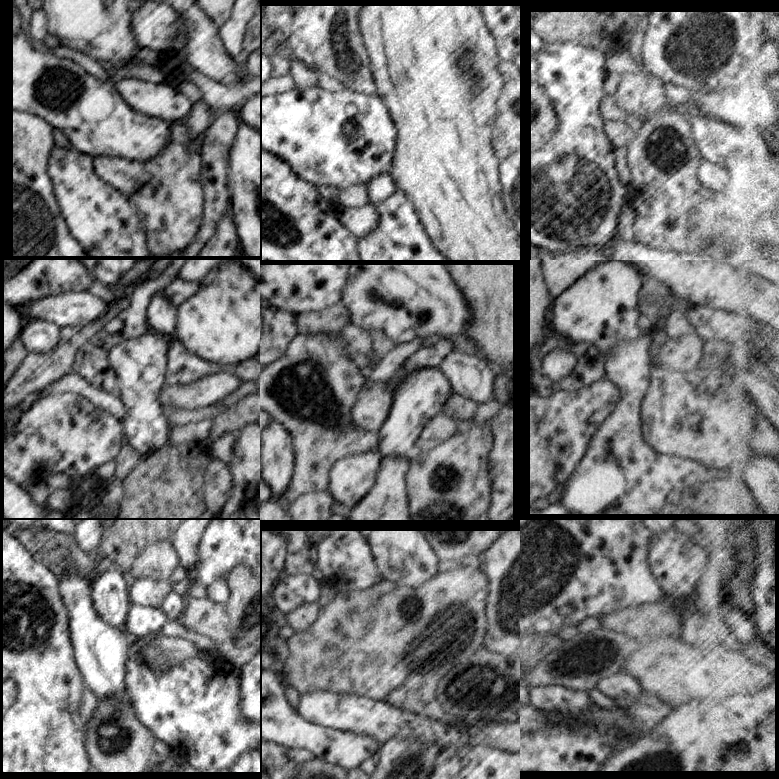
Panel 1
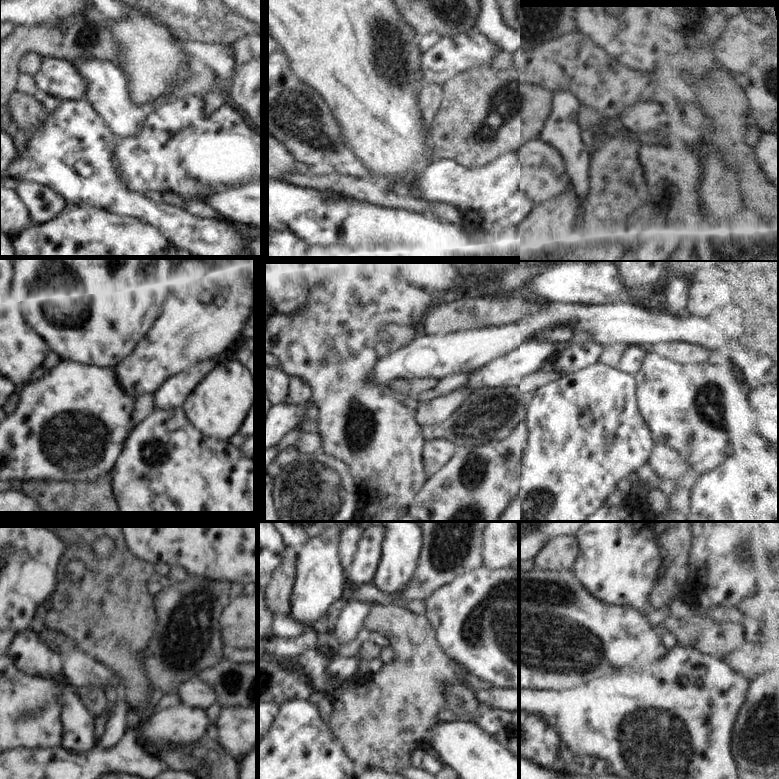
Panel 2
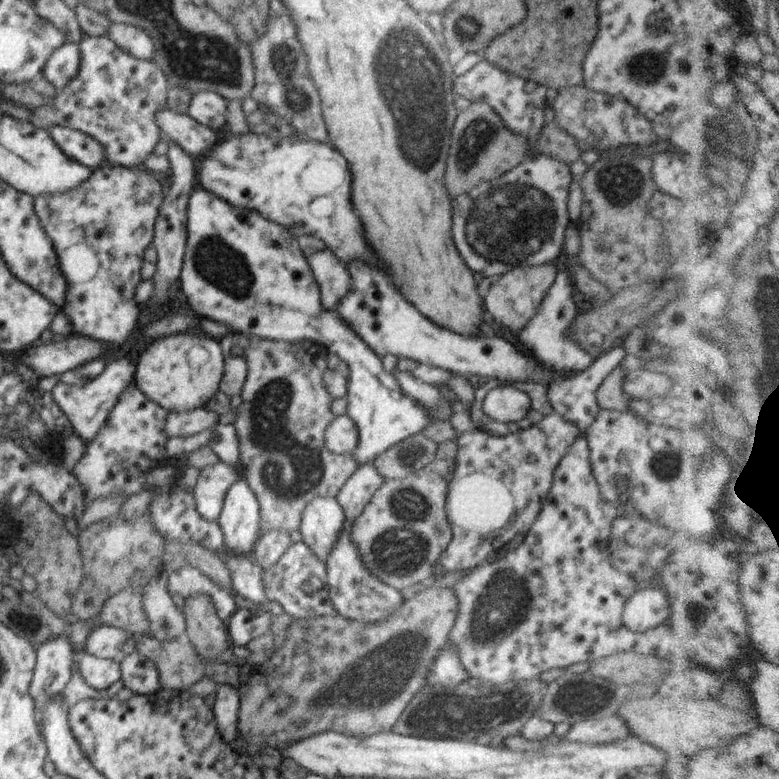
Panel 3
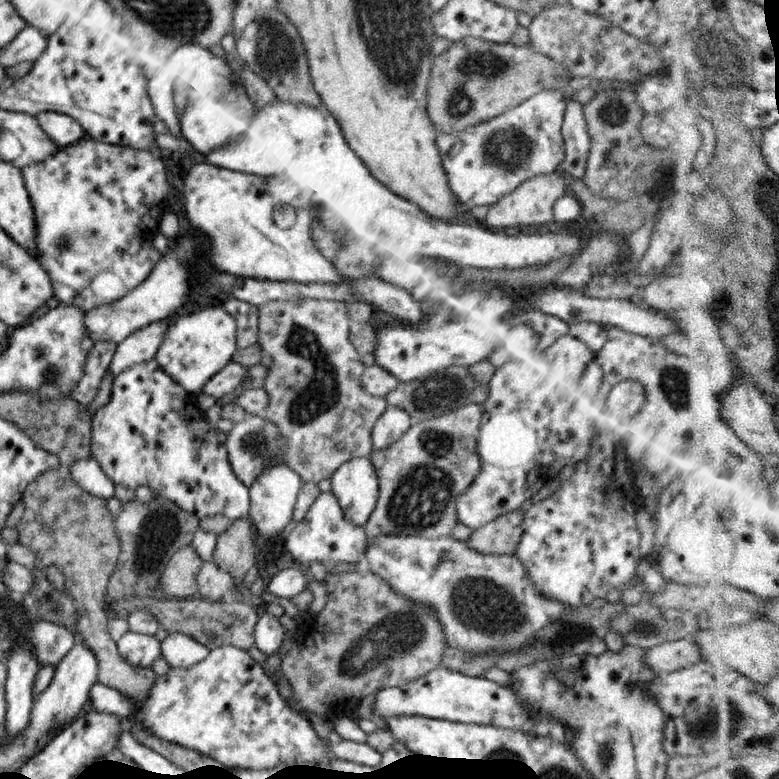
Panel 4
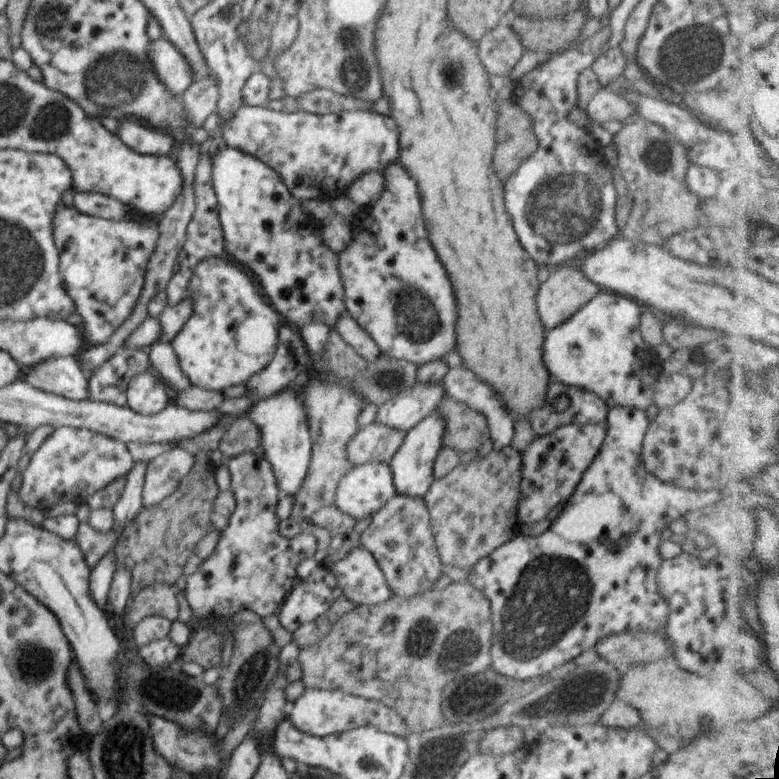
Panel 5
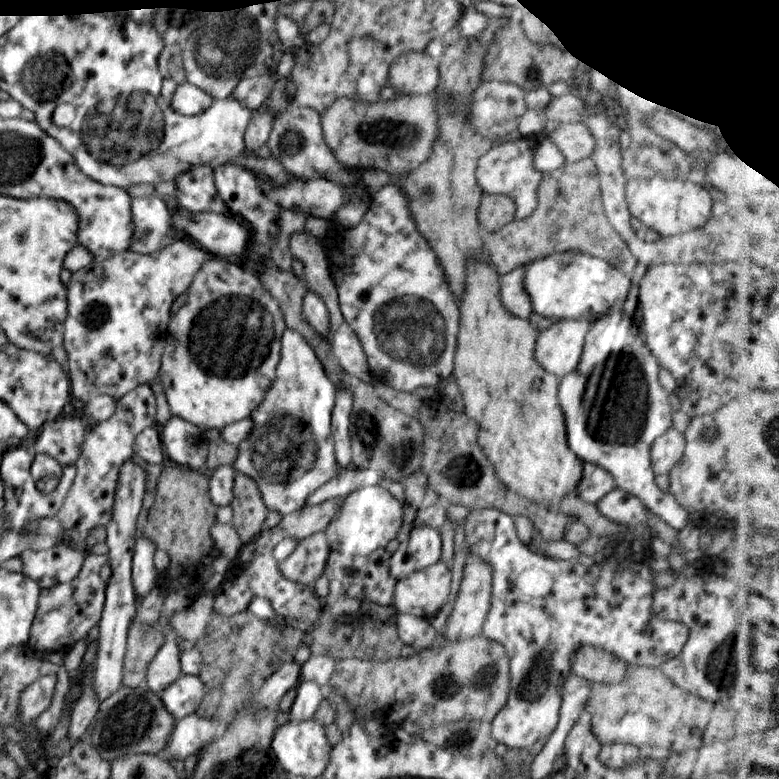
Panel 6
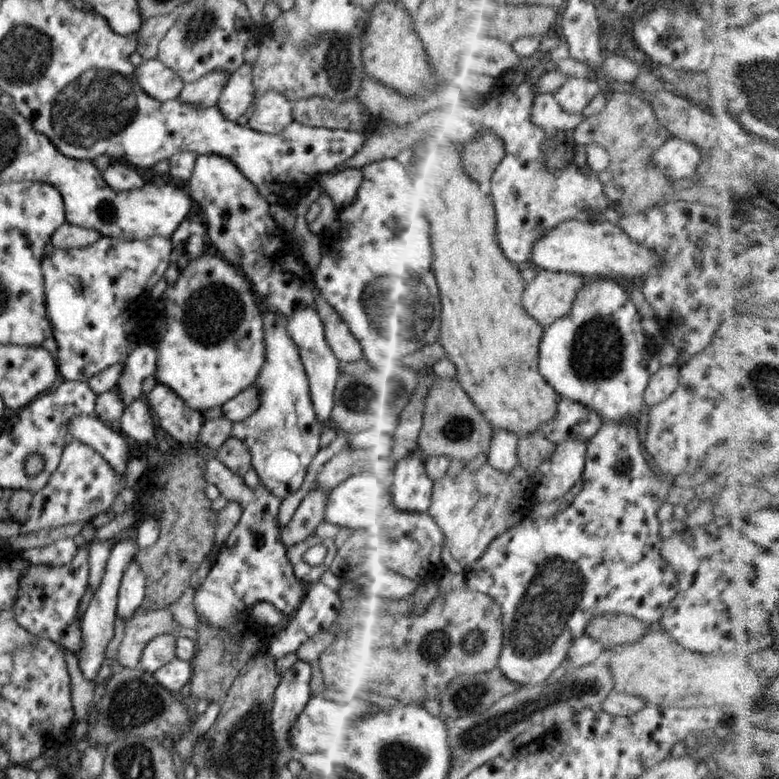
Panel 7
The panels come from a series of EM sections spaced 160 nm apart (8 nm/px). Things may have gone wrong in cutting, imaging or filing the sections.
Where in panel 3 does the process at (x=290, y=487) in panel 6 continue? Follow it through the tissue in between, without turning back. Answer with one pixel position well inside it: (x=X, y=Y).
(x=240, y=519)

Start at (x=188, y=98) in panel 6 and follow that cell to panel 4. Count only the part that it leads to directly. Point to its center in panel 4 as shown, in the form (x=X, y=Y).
(x=29, y=46)

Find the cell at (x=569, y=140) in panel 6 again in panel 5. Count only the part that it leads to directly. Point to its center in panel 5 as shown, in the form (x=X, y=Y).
(x=606, y=105)

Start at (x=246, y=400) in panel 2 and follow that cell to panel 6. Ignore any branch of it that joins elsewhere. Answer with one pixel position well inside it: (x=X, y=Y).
(x=223, y=348)

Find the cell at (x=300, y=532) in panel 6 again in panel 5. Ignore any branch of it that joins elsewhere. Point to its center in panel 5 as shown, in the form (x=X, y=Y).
(x=378, y=443)

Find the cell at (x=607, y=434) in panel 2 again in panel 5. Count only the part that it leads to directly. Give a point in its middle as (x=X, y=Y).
(x=552, y=465)

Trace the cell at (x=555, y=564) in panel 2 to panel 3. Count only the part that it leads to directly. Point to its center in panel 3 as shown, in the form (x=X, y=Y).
(x=333, y=674)

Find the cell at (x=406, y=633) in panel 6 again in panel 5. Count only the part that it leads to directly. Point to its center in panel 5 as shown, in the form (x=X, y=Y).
(x=358, y=575)

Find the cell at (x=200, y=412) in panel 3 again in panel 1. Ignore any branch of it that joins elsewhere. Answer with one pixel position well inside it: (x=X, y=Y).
(x=208, y=391)

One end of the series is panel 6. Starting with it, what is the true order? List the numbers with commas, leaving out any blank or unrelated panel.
6, 7, 5, 1, 3, 4, 2

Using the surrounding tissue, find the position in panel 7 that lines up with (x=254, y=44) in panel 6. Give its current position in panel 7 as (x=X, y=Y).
(x=227, y=20)

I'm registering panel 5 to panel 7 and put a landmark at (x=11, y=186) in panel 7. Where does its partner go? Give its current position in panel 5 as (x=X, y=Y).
(x=32, y=153)

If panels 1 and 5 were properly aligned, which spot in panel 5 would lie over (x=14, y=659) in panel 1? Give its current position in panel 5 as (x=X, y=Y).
(x=24, y=700)

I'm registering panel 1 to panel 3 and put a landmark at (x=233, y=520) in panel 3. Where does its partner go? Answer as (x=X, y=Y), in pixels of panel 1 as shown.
(x=269, y=487)

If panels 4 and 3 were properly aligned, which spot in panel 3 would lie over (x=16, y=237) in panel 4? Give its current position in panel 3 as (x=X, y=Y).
(x=12, y=258)

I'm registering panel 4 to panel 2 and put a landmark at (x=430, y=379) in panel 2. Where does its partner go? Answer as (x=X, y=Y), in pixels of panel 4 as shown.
(x=400, y=341)

